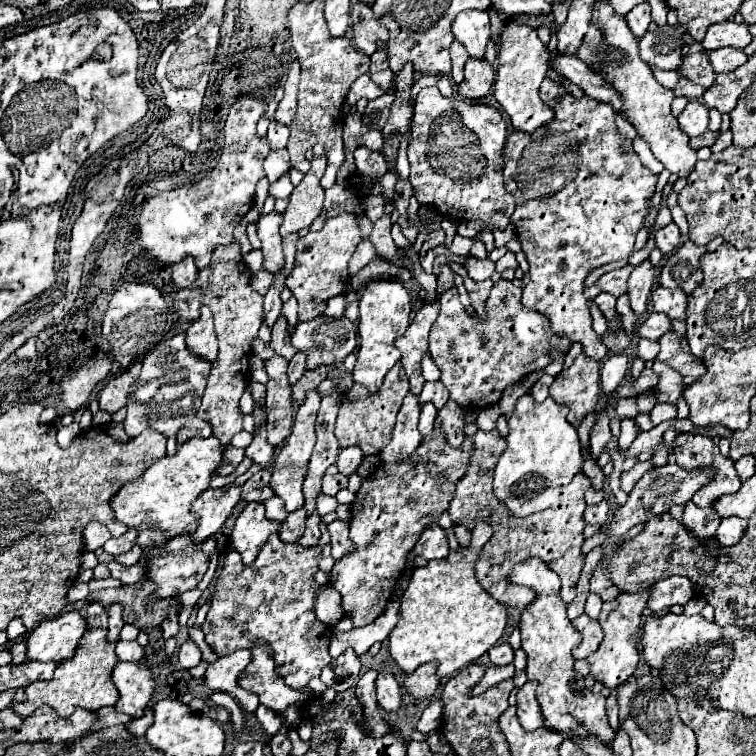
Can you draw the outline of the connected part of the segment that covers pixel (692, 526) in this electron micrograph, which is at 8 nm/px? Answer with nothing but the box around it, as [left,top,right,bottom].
[682,502,720,540]

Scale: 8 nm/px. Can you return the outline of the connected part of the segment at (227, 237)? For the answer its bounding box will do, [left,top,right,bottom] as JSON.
[134,96,272,269]

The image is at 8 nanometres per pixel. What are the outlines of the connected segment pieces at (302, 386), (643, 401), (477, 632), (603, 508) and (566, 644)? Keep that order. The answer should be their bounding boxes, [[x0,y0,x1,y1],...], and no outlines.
[[292,366,328,402],[636,390,656,413],[390,522,506,678],[584,500,610,524],[510,558,614,744]]

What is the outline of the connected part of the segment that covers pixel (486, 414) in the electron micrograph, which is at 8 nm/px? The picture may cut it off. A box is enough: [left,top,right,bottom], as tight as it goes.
[476,404,500,432]

